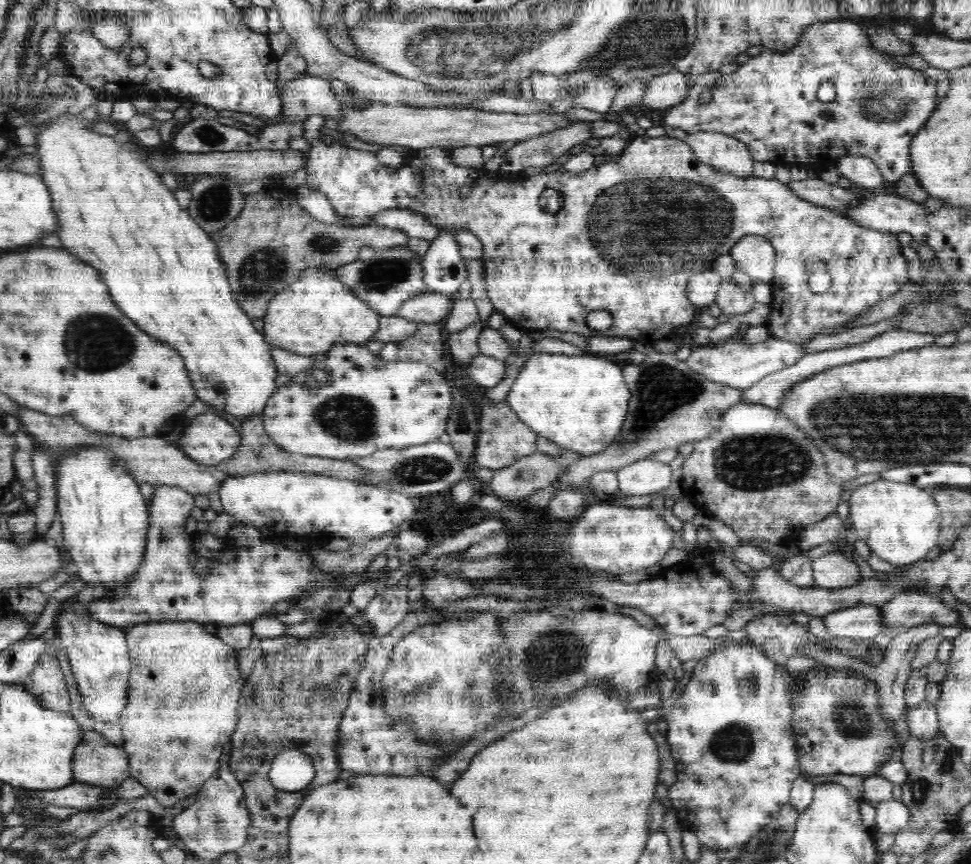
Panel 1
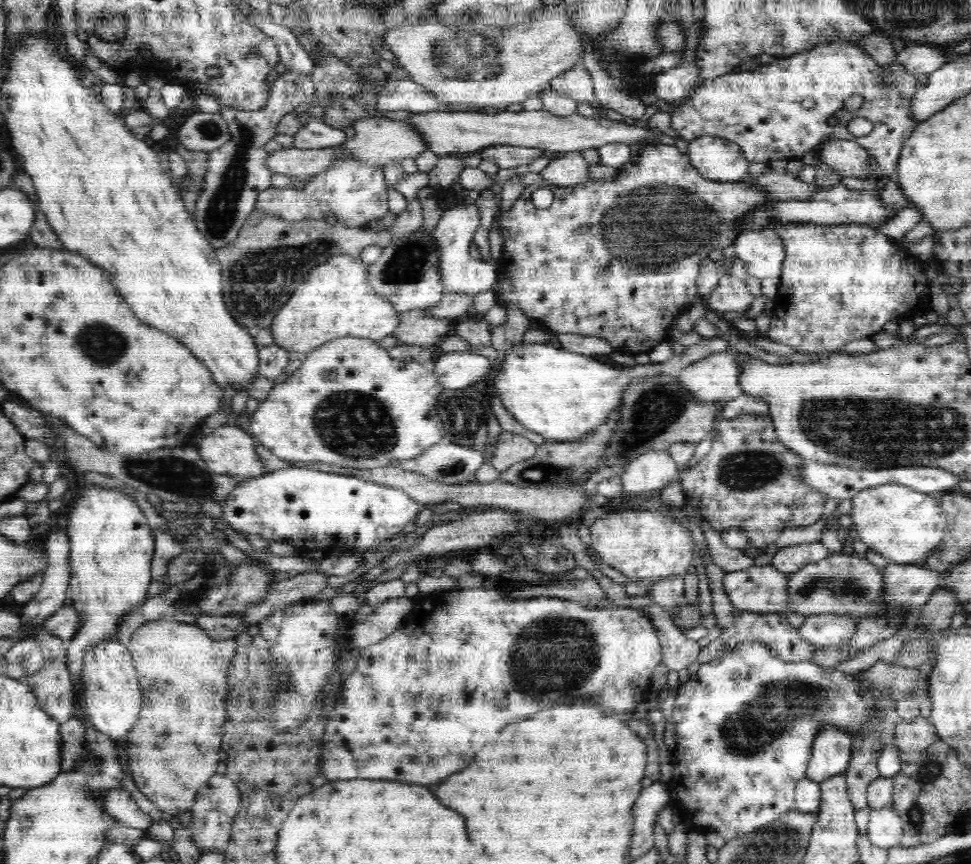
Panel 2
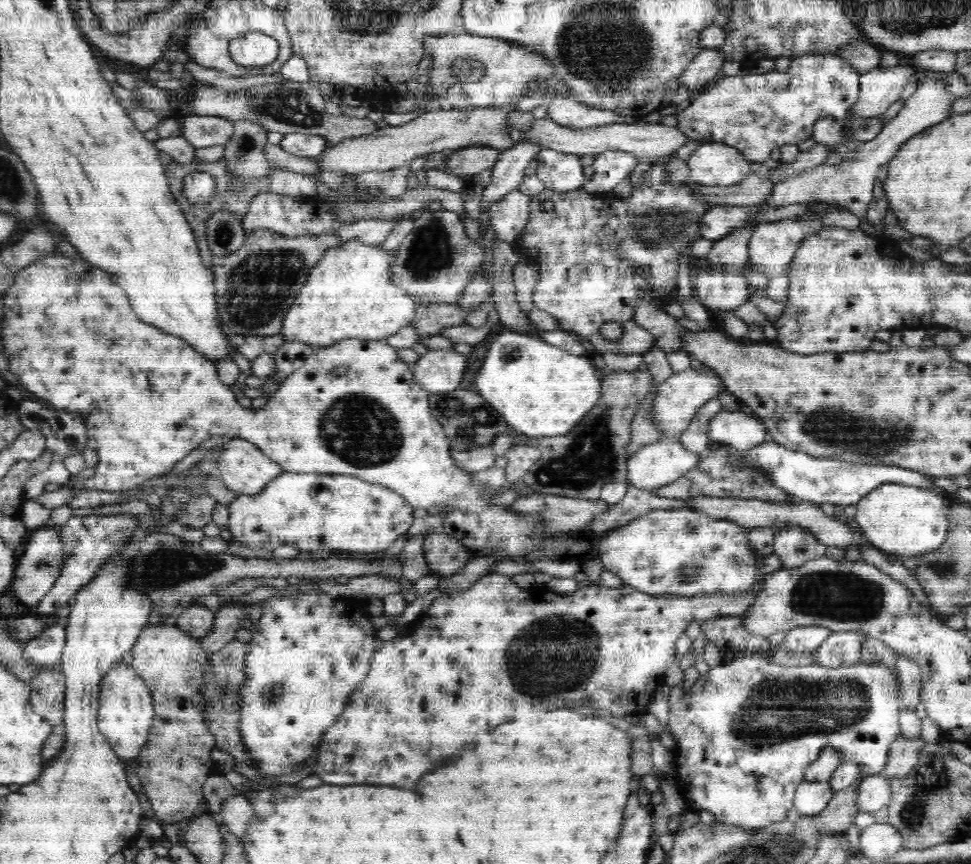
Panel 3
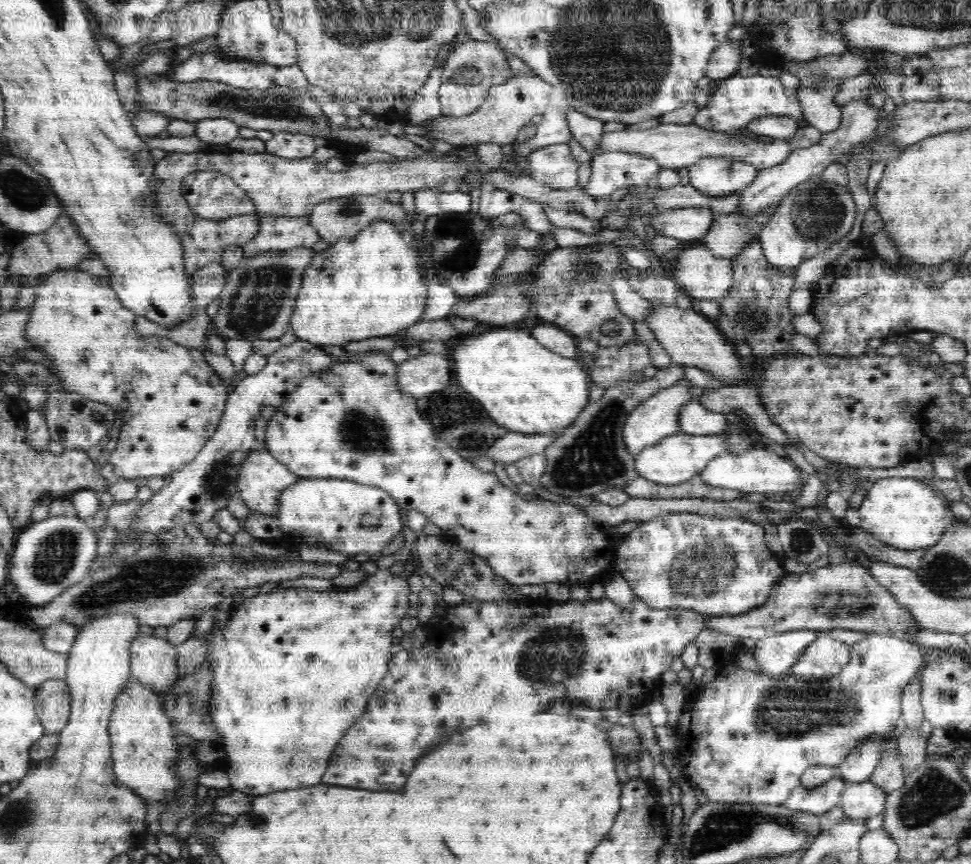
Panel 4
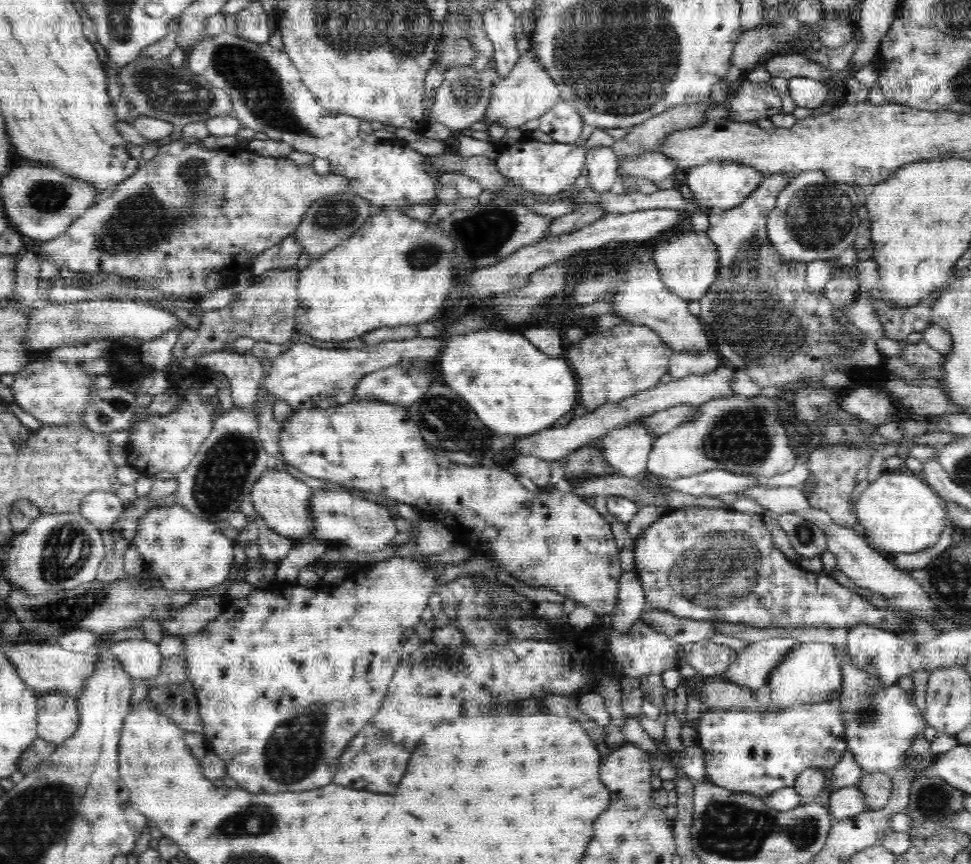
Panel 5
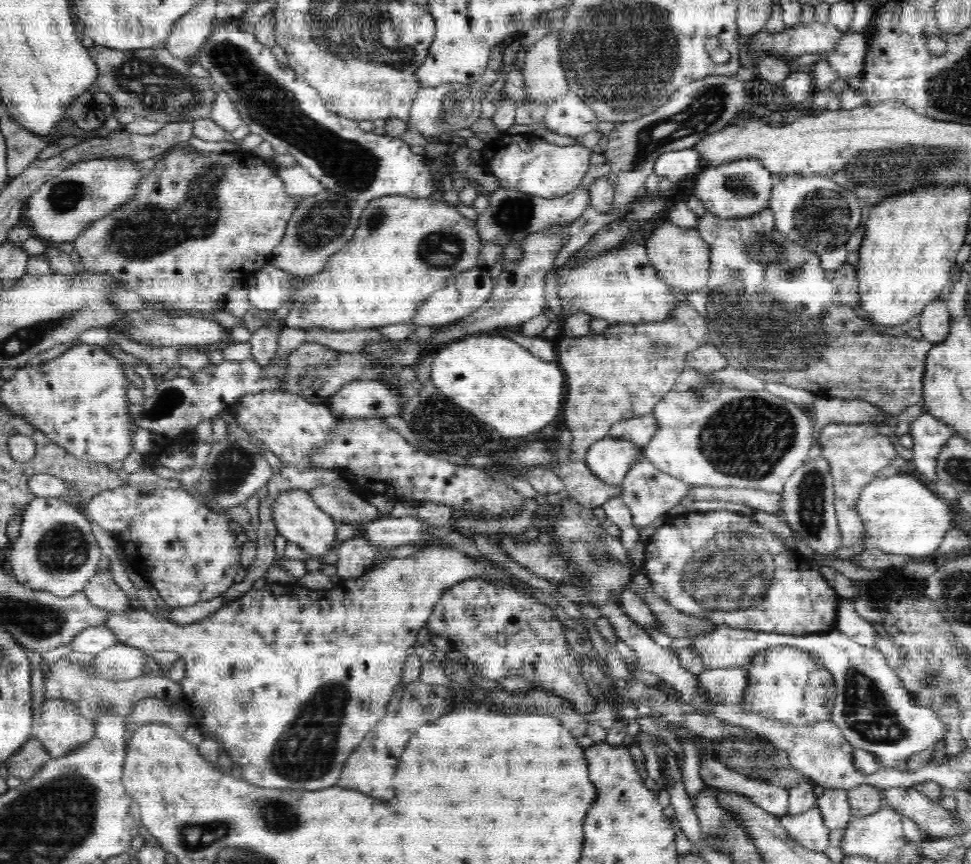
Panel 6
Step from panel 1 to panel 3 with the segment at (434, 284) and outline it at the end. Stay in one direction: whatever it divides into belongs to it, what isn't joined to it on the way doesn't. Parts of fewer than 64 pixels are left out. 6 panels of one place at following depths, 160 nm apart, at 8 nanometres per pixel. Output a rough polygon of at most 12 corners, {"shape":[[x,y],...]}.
{"shape":[[518,142],[502,151],[481,211],[518,191],[542,148]]}

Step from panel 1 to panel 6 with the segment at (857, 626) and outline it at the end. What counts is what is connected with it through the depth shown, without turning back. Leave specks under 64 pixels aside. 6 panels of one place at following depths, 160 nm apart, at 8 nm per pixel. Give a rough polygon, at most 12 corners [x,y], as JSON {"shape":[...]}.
{"shape":[[748,665],[698,676],[709,706],[736,704],[748,686]]}

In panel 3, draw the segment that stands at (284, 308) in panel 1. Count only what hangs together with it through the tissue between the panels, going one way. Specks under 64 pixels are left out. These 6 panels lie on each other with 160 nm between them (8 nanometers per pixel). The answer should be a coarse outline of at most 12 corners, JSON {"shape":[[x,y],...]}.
{"shape":[[358,240],[310,271],[280,332],[326,347],[380,341],[418,303],[394,254]]}

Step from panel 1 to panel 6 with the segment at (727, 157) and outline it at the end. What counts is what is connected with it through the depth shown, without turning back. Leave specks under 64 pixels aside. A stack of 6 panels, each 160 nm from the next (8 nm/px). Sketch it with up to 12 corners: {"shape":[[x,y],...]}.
{"shape":[[756,158],[704,165],[695,196],[722,219],[769,208],[773,175]]}

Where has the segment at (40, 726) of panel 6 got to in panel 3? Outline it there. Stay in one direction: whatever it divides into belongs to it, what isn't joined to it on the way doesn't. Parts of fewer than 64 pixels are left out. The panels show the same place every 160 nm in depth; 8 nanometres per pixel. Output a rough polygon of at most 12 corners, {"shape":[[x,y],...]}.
{"shape":[[46,668],[29,683],[34,712],[63,725],[65,677]]}

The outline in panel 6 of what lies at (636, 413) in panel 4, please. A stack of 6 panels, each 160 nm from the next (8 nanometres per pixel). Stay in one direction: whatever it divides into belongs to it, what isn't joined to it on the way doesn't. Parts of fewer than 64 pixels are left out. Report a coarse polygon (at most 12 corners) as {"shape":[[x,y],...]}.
{"shape":[[606,436],[583,461],[596,478],[618,486],[645,448]]}

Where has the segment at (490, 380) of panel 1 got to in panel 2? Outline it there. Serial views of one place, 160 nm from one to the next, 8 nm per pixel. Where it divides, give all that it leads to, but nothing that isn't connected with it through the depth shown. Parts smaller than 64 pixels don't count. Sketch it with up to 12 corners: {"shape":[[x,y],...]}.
{"shape":[[438,352],[431,362],[446,390],[489,380],[492,360]]}

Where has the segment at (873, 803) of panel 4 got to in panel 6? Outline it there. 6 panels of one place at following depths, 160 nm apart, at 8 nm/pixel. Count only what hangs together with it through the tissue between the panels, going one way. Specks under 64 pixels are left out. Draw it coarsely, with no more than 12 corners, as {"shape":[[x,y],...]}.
{"shape":[[825,789],[815,808],[828,830],[845,829],[852,818],[848,792]]}

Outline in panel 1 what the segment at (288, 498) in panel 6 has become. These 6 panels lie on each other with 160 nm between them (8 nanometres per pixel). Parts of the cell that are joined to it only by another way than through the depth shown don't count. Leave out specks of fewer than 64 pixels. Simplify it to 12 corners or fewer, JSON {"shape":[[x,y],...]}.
{"shape":[[200,414],[180,449],[204,466],[236,455],[241,432],[222,415]]}

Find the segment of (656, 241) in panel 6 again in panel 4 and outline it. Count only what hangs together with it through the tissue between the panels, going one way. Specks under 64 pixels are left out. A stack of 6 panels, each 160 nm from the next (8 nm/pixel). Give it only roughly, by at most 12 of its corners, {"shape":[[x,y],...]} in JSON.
{"shape":[[688,243],[669,277],[694,300],[721,299],[732,286],[731,259]]}

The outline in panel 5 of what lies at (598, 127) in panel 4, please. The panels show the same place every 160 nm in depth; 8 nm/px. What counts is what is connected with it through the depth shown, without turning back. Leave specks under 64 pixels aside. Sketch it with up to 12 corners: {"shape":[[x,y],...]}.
{"shape":[[610,146],[586,152],[589,186],[602,195],[619,180]]}

